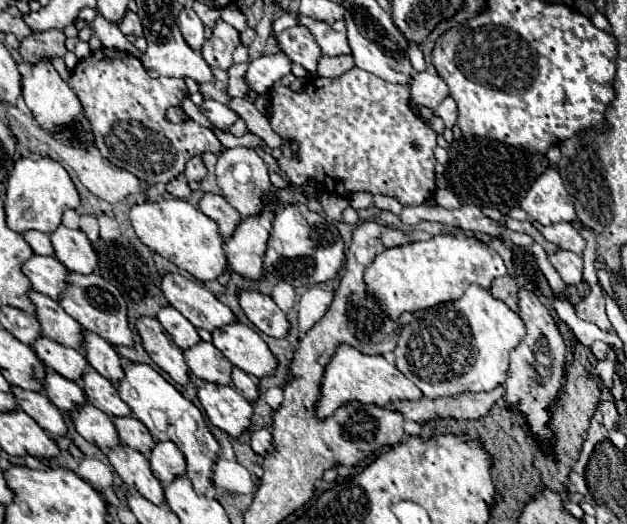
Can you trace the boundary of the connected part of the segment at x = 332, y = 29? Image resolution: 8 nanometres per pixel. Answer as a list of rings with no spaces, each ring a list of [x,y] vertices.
[[[299,17],[301,25],[307,25],[311,29],[311,33],[315,35],[323,55],[335,57],[335,55],[347,55],[349,51],[349,41],[347,41],[347,27],[345,21],[339,19],[335,23],[323,23],[323,21],[315,21],[309,17]]]

